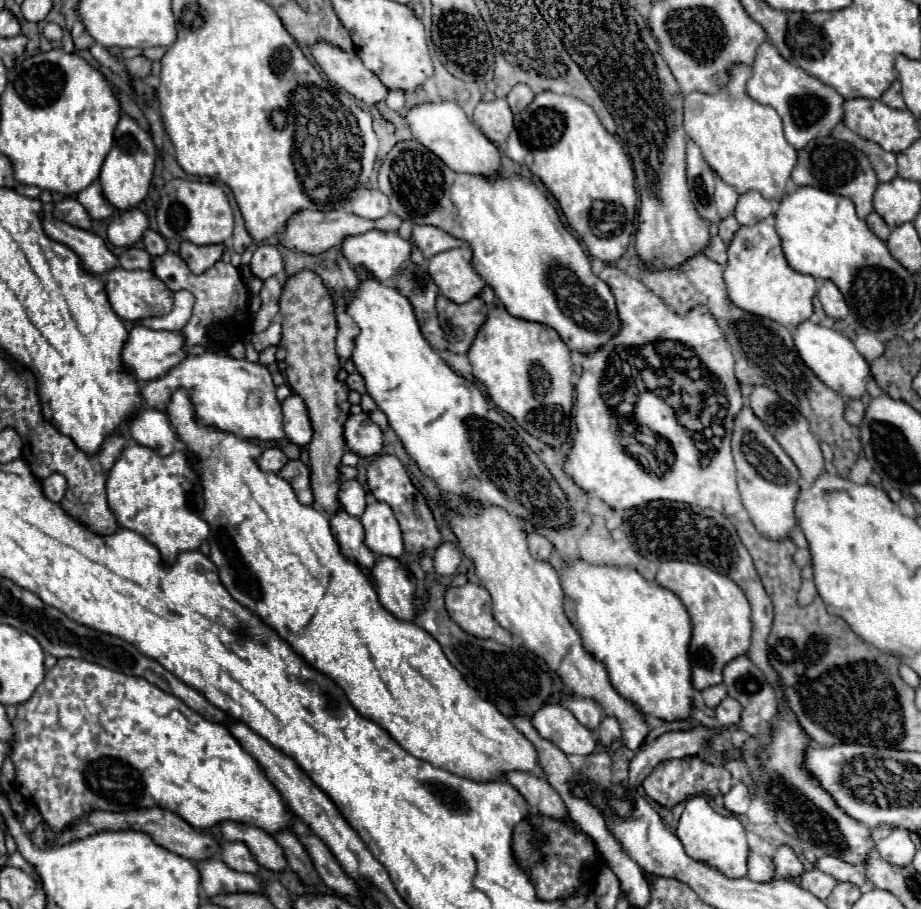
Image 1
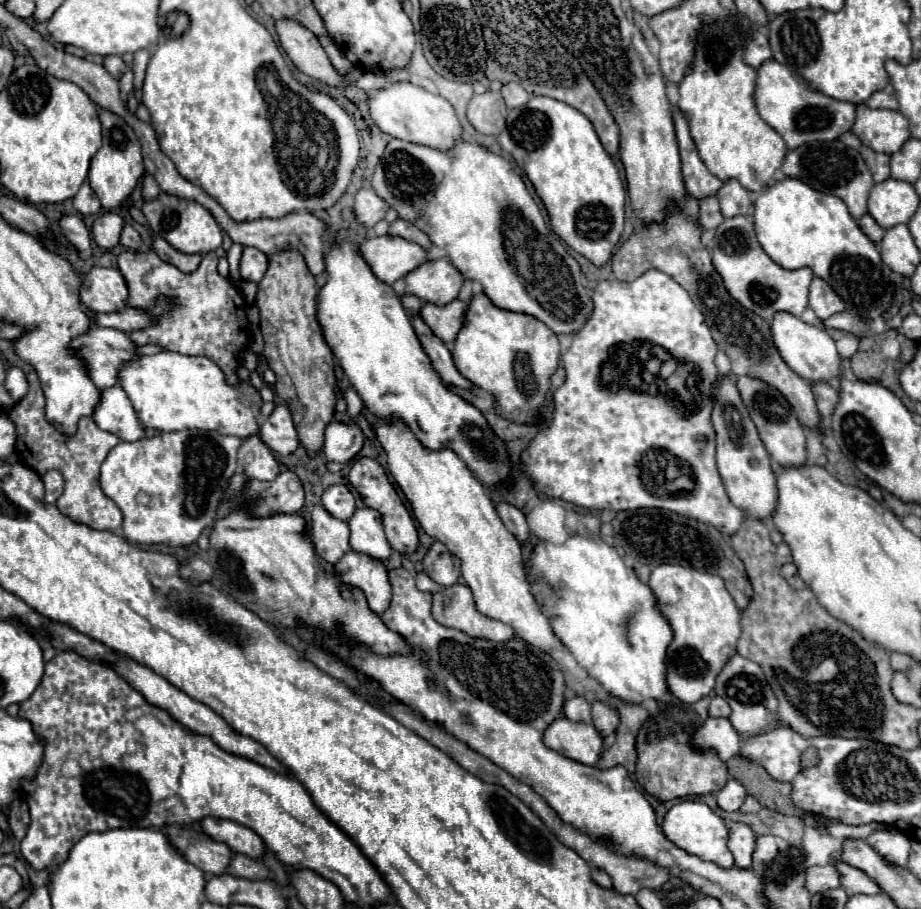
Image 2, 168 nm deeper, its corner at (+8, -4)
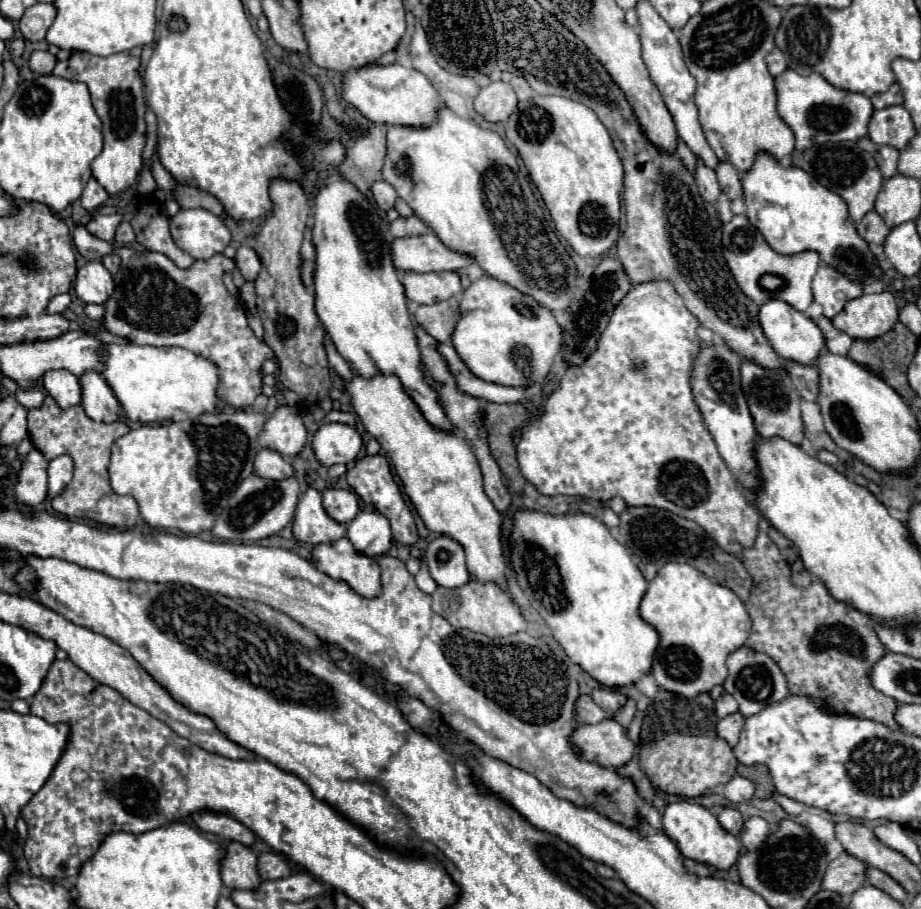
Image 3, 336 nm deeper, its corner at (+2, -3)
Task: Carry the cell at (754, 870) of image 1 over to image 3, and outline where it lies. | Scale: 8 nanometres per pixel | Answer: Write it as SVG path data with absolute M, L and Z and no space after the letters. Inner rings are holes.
M726 807L726 809L722 809L722 815L718 817L718 821L728 833L734 833L738 837L738 833L742 833L742 821L746 821L746 819L742 817L740 811Z

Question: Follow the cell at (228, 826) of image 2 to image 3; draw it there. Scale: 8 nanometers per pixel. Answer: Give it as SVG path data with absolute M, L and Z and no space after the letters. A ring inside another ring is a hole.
M194 813L194 823L204 831L204 833L212 833L218 839L228 839L228 841L238 841L246 847L252 847L252 843L256 841L256 835L244 827L240 821L222 815L222 813Z

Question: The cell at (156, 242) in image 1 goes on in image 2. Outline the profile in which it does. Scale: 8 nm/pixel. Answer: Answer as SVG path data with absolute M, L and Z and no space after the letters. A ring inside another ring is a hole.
M124 224L122 228L122 234L120 234L120 244L124 248L130 248L130 250L138 250L142 240L140 240L140 234L130 226L130 224Z

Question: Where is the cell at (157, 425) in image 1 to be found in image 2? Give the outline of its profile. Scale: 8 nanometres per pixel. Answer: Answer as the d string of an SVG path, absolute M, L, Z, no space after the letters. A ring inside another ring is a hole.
M110 386L100 390L100 402L92 412L92 420L98 428L120 436L126 442L134 442L136 438L144 438L144 426L140 426L136 412L124 390L120 386Z

